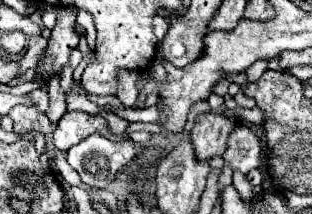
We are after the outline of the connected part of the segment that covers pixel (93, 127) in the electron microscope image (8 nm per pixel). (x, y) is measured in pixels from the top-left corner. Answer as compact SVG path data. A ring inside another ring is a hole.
M74 110L74 112L68 112L60 118L58 128L54 130L52 138L54 138L56 148L66 152L68 148L80 144L88 136L92 136L96 132L102 132L102 130L108 130L106 118L102 118L98 114L88 114L88 112Z

